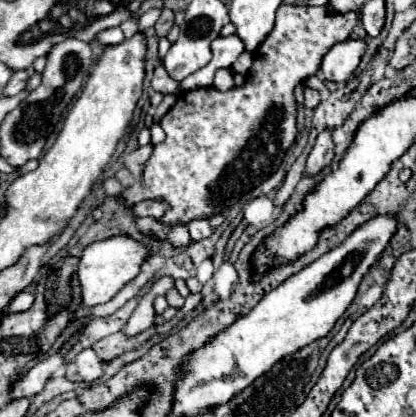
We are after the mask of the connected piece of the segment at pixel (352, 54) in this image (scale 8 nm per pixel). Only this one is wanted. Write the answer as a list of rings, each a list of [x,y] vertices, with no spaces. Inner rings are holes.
[[[349,38],[345,42],[335,44],[323,58],[321,76],[333,82],[345,82],[361,62],[367,44],[359,38]]]

